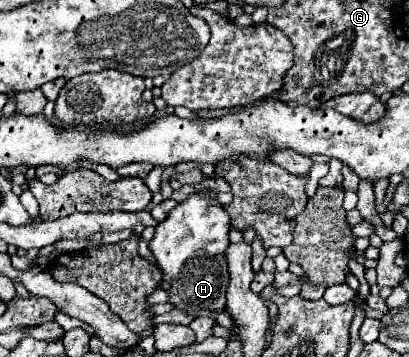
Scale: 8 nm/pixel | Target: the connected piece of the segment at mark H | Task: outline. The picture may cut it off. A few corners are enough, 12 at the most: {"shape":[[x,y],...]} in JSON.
{"shape":[[193,194],[149,250],[185,314],[225,310],[231,220]]}

